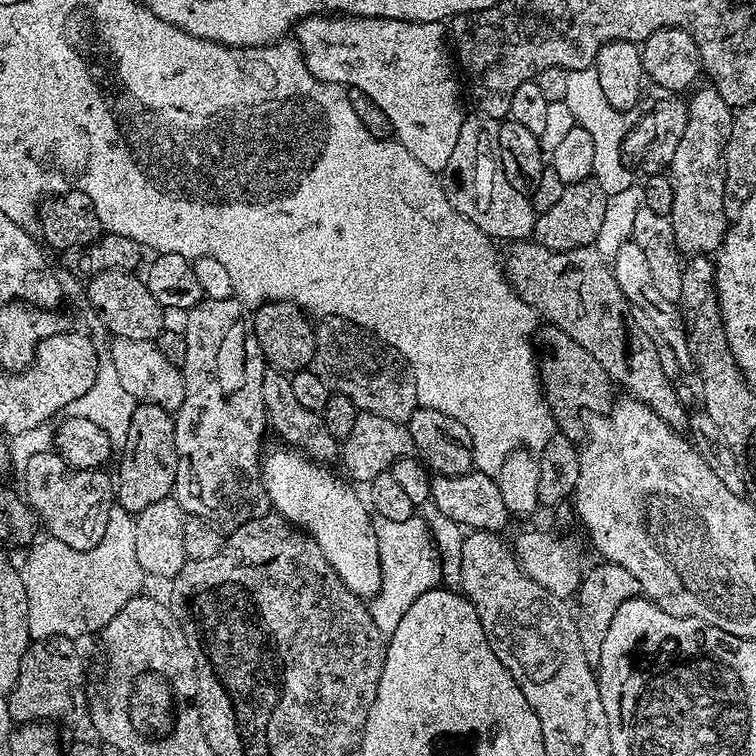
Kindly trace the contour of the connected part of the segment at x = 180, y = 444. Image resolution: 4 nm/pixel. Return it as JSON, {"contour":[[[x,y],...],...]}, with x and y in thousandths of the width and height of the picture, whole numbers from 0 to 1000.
{"contour":[[[269,396],[263,402],[250,407],[242,419],[243,430],[241,438],[246,447],[246,479],[242,484],[243,495],[243,525],[238,544],[231,546],[233,567],[230,579],[233,581],[233,594],[235,595],[235,627],[233,628],[233,644],[230,647],[230,660],[238,665],[245,679],[255,683],[265,683],[269,688],[276,688],[280,693],[296,701],[306,701],[324,693],[336,683],[353,683],[357,677],[354,655],[349,652],[349,636],[347,634],[347,597],[344,591],[349,587],[349,570],[356,570],[354,544],[347,526],[347,503],[352,478],[347,468],[347,458],[341,458],[341,447],[336,442],[333,419],[329,409],[319,402],[316,396],[306,397],[278,397]]]}

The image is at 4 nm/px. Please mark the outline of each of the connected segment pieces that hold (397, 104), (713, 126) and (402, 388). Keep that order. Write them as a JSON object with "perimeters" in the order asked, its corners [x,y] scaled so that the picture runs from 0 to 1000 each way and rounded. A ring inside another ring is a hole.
{"perimeters":[[[[425,19],[406,21],[397,28],[389,38],[389,53],[397,60],[397,69],[415,103],[433,111],[472,116],[488,126],[516,156],[522,184],[537,198],[542,198],[542,204],[548,204],[548,209],[553,209],[553,214],[558,214],[563,225],[586,229],[590,214],[595,214],[595,202],[606,188],[606,172],[611,172],[616,152],[615,144],[608,144],[608,116],[603,112],[604,97],[590,57],[590,37],[586,30],[554,32],[546,26],[507,26],[499,21]]],[[[925,116],[914,123],[910,132],[907,172],[897,188],[897,198],[892,198],[886,218],[892,246],[886,290],[894,327],[911,340],[946,335],[958,319],[966,295],[958,276],[958,194],[966,183],[971,148],[960,140],[960,135],[955,135],[955,124],[950,124],[947,116]]],[[[446,418],[427,419],[417,430],[418,467],[411,491],[431,505],[446,524],[463,526],[476,545],[500,548],[500,553],[516,553],[536,560],[550,541],[550,495],[533,468],[507,450],[484,442],[481,435]]]]}

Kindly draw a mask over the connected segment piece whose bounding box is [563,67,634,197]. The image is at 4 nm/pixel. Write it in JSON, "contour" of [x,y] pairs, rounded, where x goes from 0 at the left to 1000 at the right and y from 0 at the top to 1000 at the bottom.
{"contour":[[[787,89],[751,97],[749,130],[745,135],[754,143],[765,168],[778,173],[780,184],[786,187],[786,225],[782,237],[788,238],[791,246],[796,246],[796,251],[804,261],[817,257],[823,251],[837,249],[837,224],[825,216],[820,200],[823,198],[823,188],[839,159],[831,148],[820,148],[812,140],[807,140],[807,135],[802,135],[802,124],[796,124],[796,114],[791,114],[791,98]]]}

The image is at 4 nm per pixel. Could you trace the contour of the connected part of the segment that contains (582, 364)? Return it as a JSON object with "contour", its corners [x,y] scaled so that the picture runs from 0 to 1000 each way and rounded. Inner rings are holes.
{"contour":[[[721,427],[710,438],[706,446],[706,460],[712,467],[709,491],[714,499],[714,515],[720,519],[720,529],[724,532],[729,550],[734,556],[739,575],[763,585],[769,583],[775,574],[772,544],[796,548],[811,533],[812,522],[810,524],[810,517],[812,517],[812,509],[810,501],[802,495],[802,489],[796,489],[796,484],[791,484],[791,479],[786,479],[786,474],[780,474],[780,468],[775,468],[775,463],[770,463],[770,458],[765,458],[765,452],[759,452],[759,447],[754,447],[754,442],[738,437],[731,429]]]}

